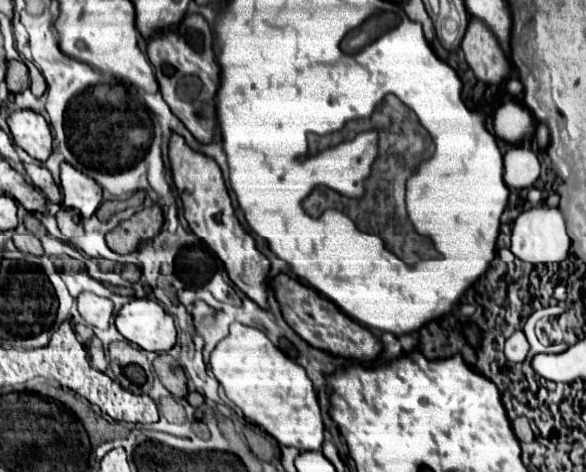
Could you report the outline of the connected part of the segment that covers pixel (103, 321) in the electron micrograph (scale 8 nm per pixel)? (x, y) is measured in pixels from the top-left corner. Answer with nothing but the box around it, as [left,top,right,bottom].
[76,291,114,329]

